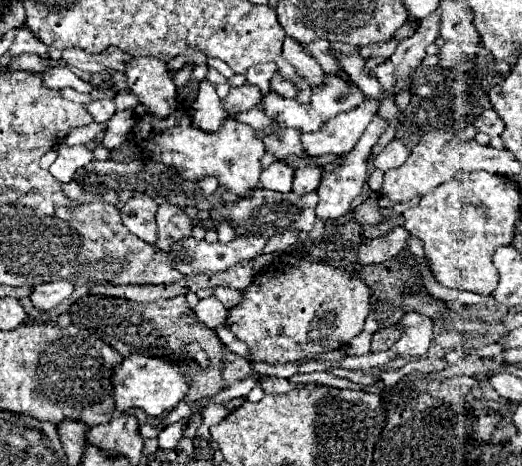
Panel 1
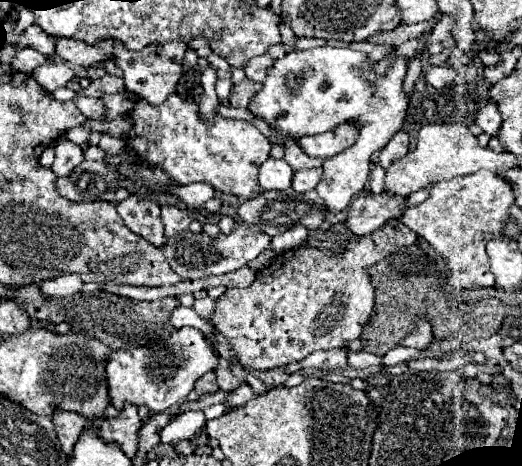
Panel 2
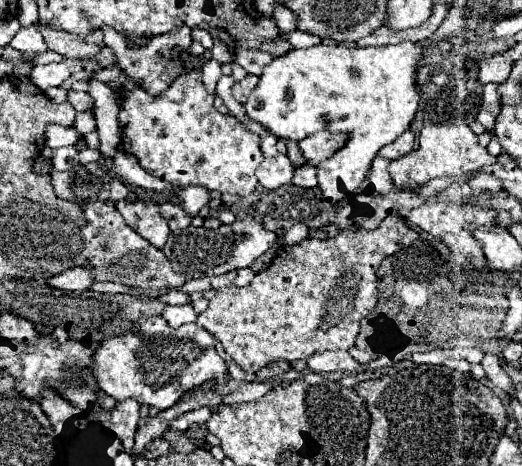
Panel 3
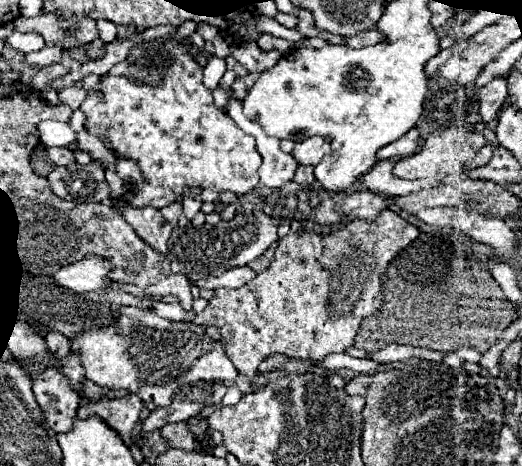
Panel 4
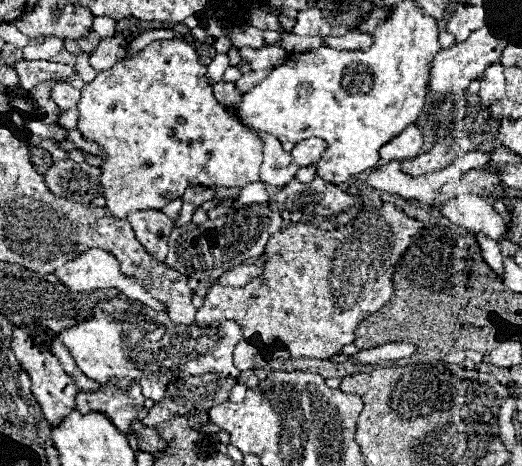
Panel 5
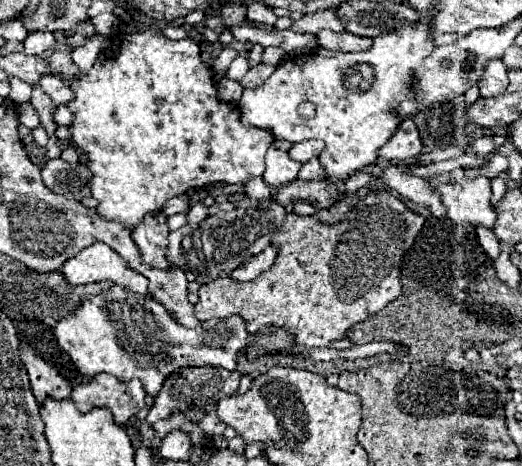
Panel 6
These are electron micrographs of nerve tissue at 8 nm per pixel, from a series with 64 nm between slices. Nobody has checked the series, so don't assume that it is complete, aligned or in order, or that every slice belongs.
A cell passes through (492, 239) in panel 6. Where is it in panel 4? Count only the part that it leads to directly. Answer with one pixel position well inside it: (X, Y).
(503, 274)

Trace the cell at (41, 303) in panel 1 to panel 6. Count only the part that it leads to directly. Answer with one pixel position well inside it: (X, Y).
(97, 263)

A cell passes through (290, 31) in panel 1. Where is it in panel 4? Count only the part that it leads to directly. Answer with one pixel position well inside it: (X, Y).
(346, 0)

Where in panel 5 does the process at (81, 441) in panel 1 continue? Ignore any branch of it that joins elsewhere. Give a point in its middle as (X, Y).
(56, 391)

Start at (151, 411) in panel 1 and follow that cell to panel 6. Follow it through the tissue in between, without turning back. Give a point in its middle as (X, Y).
(119, 334)

